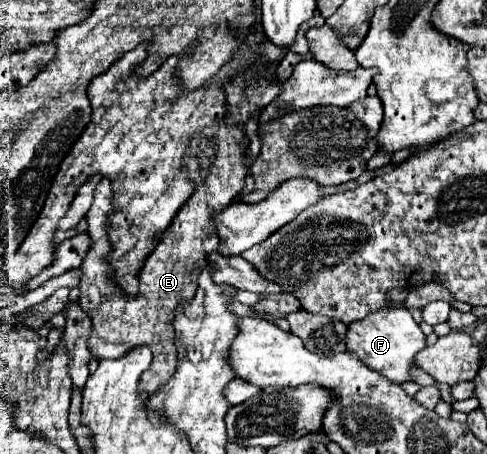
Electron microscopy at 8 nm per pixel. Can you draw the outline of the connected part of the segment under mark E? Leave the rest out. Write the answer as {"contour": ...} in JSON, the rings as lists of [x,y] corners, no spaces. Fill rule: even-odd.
{"contour":[[[217,119],[211,127],[203,129],[201,133],[191,135],[191,145],[183,155],[183,167],[185,169],[199,169],[199,157],[215,157],[211,159],[211,171],[207,177],[201,179],[201,183],[195,183],[193,199],[187,199],[185,205],[179,209],[177,217],[179,227],[175,227],[175,243],[167,247],[167,251],[159,251],[159,245],[165,243],[165,239],[171,239],[171,227],[163,231],[157,237],[157,249],[147,255],[147,261],[143,261],[141,271],[137,273],[139,279],[139,293],[133,299],[127,299],[119,287],[113,281],[111,267],[103,261],[103,257],[111,251],[109,239],[107,239],[107,223],[109,223],[109,211],[111,211],[111,183],[103,179],[95,187],[95,199],[91,209],[87,211],[87,235],[89,235],[89,251],[79,267],[81,283],[79,283],[79,305],[83,311],[87,311],[91,319],[91,335],[87,339],[87,347],[91,351],[91,357],[101,359],[119,359],[127,355],[133,347],[147,345],[153,351],[153,363],[151,367],[141,375],[139,387],[145,397],[151,397],[159,387],[163,387],[169,377],[175,373],[177,365],[177,347],[175,347],[175,329],[173,329],[173,317],[177,307],[183,301],[191,301],[197,291],[197,273],[205,267],[205,255],[217,251],[219,239],[215,233],[215,227],[211,223],[213,215],[221,209],[225,209],[233,199],[243,191],[245,177],[247,177],[247,155],[249,145],[245,139],[245,133],[237,125],[227,125],[225,119]],[[209,139],[215,141],[217,149],[209,149]]]}

